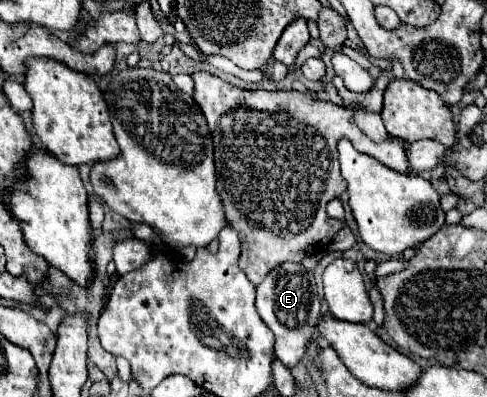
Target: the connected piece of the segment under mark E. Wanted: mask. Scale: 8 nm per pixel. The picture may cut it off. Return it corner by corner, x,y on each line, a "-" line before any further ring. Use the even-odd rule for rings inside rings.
283,262
277,268
273,268
255,290
257,290
257,300
255,300
257,314
261,316
261,320
267,324
267,328
275,336
275,356
287,368
291,368
303,358
307,342
321,316
319,312
321,302
317,296
315,278
301,264

